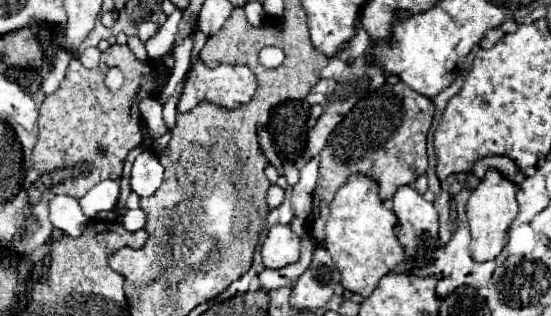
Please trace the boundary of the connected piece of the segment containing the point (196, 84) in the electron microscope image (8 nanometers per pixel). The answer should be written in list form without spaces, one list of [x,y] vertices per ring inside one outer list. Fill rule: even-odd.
[[[197,60],[191,68],[191,72],[187,74],[187,82],[183,88],[183,94],[179,96],[179,112],[189,112],[193,106],[197,106],[197,102],[213,102],[213,104],[221,104],[221,106],[229,106],[229,108],[237,108],[247,104],[257,88],[257,80],[251,74],[251,70],[247,66],[217,66],[217,68],[207,68],[201,60]]]

